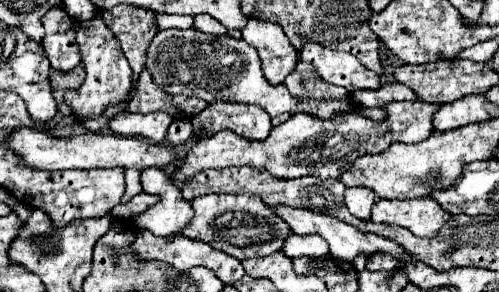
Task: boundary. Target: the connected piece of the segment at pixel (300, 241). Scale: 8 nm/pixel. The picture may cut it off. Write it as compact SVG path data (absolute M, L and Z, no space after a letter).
M290 234L284 240L282 252L288 258L298 258L298 256L320 258L320 256L328 256L330 248L328 248L328 242L324 242L320 236L298 236L298 234Z

